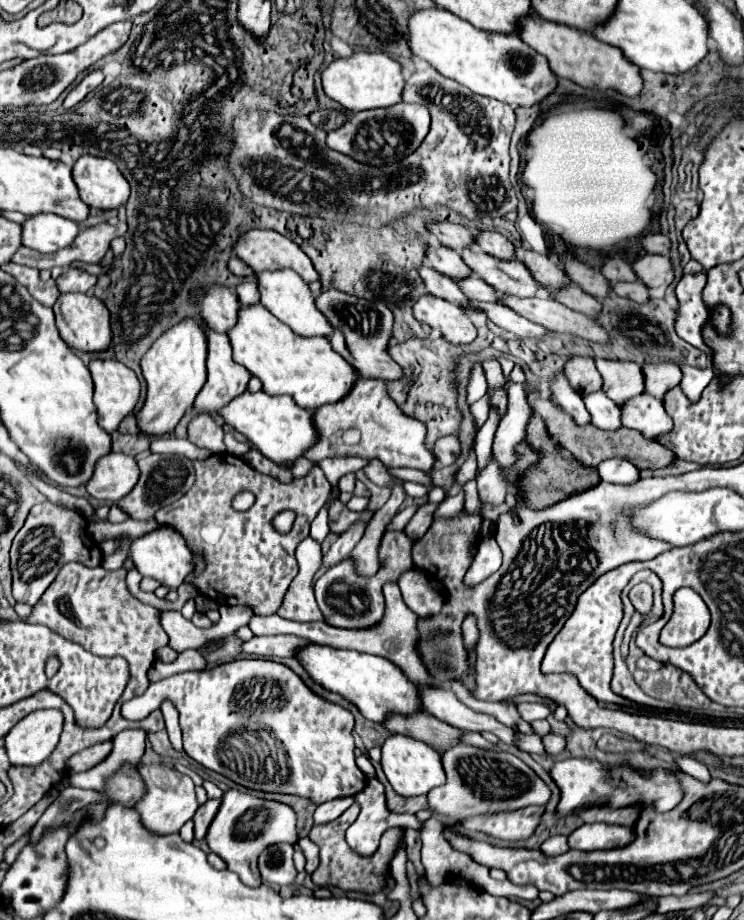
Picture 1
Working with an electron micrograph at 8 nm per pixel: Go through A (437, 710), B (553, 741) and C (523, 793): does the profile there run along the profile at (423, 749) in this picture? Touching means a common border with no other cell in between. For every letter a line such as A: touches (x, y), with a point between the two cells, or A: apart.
A: apart
B: apart
C: touches (444, 775)

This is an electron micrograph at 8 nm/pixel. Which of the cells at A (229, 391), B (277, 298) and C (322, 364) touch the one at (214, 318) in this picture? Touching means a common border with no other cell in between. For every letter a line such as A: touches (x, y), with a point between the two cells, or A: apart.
A: touches (217, 331)
B: apart
C: touches (236, 321)

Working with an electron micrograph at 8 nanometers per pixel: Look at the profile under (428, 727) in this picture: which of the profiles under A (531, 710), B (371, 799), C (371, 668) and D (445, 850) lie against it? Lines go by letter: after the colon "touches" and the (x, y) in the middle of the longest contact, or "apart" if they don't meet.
A: apart
B: apart
C: touches (403, 715)
D: apart

